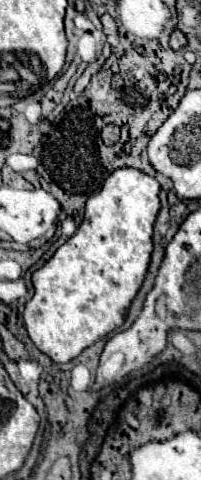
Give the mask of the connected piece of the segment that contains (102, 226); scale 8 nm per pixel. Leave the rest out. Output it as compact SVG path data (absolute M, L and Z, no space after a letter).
M123 167L115 169L103 183L103 189L87 199L85 217L77 233L63 243L55 255L33 273L33 297L27 301L23 311L23 321L27 333L35 347L49 355L55 363L69 363L81 355L83 349L91 347L95 341L107 337L111 331L123 325L127 309L143 285L151 251L153 251L153 223L159 213L161 185L155 177Z

